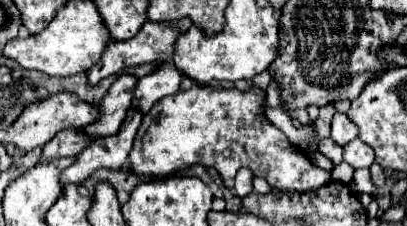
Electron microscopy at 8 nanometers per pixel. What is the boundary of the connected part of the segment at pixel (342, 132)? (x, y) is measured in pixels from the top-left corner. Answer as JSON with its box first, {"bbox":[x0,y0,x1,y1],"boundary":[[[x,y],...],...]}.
{"bbox":[331,114,357,146],"boundary":[[[335,114],[333,124],[331,124],[331,138],[339,144],[345,146],[347,142],[357,138],[357,126],[347,118],[347,114]]]}

